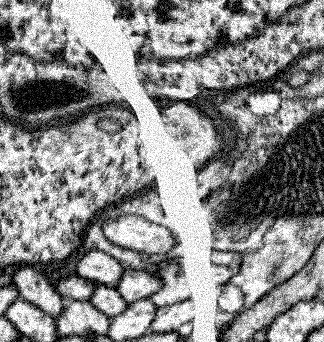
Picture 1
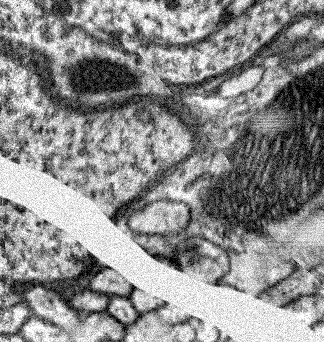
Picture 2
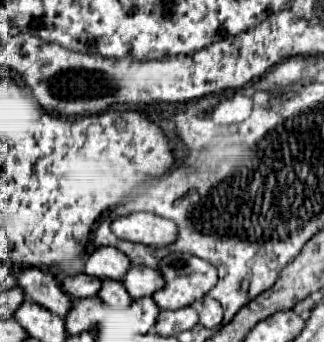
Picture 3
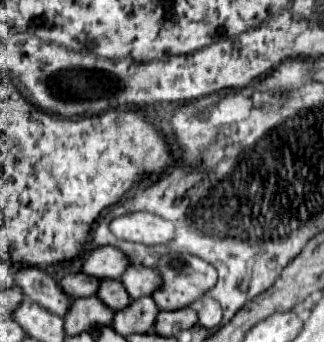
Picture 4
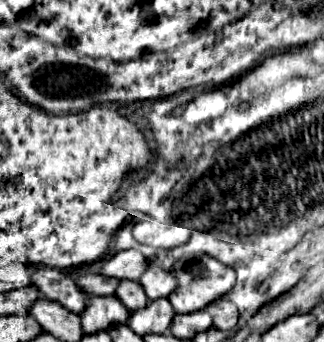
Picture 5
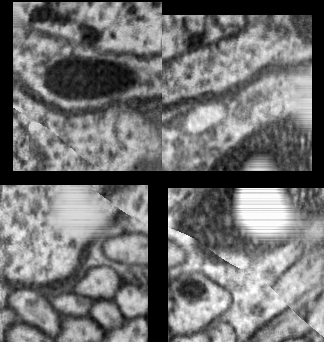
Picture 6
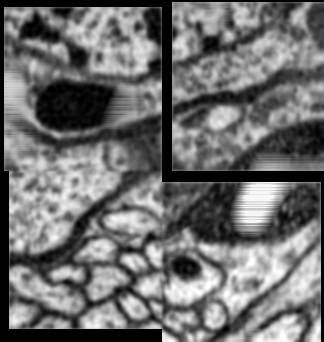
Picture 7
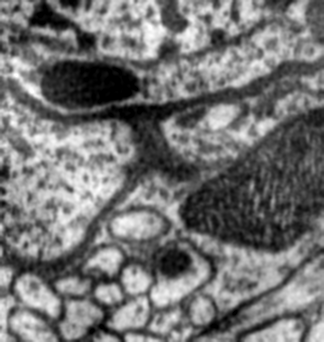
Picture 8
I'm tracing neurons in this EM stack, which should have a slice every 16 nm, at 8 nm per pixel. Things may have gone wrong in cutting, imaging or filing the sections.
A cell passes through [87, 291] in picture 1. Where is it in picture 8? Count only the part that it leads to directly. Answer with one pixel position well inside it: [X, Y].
[74, 286]

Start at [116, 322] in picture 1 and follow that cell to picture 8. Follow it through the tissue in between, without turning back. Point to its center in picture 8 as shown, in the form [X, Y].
[134, 315]

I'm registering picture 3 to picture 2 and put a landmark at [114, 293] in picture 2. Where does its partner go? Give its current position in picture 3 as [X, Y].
[108, 277]

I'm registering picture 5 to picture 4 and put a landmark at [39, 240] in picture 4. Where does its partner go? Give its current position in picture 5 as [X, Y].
[58, 246]

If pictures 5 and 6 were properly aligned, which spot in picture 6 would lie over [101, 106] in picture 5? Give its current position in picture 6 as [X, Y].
[120, 103]

